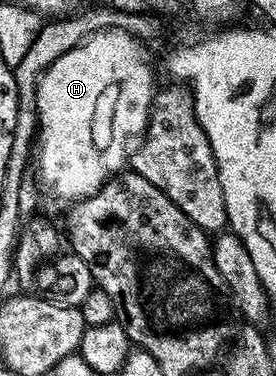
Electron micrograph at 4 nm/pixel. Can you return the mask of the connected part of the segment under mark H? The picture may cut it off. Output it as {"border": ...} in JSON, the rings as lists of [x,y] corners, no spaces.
{"border":[[[105,29],[87,37],[66,54],[61,54],[39,78],[36,90],[36,176],[41,187],[47,193],[50,191],[56,199],[77,202],[96,196],[108,181],[127,167],[130,139],[145,133],[156,91],[154,68],[150,65],[150,52],[146,48],[149,47],[137,36],[123,29]]]}

